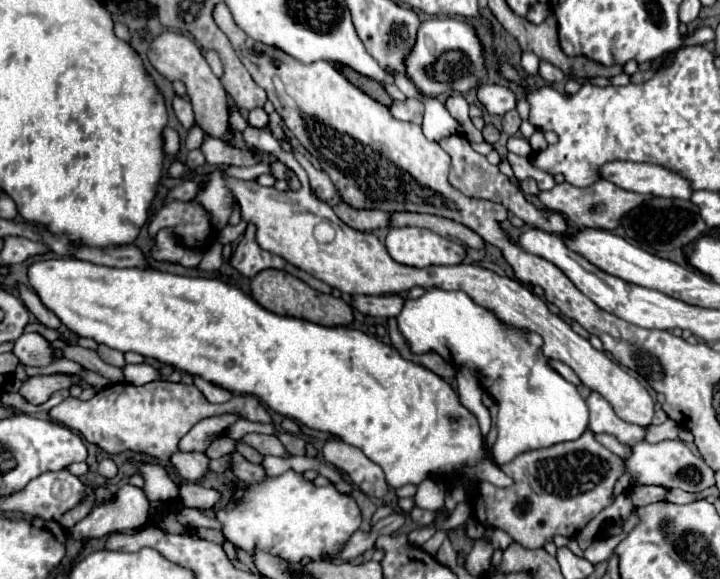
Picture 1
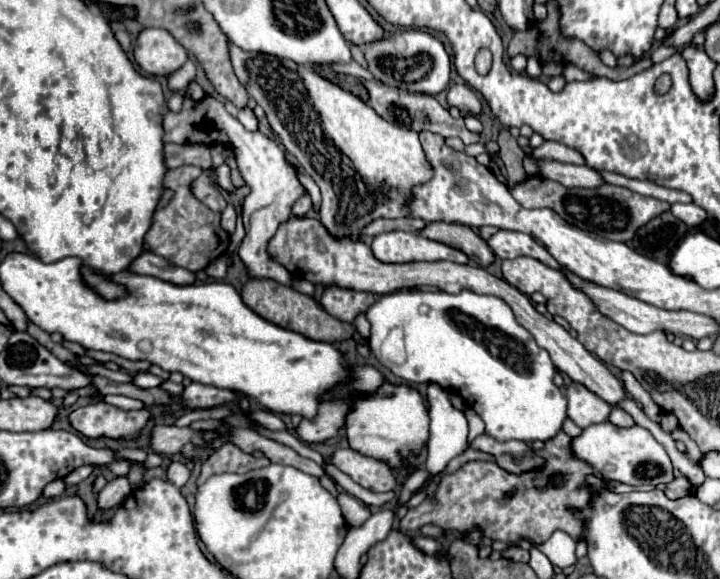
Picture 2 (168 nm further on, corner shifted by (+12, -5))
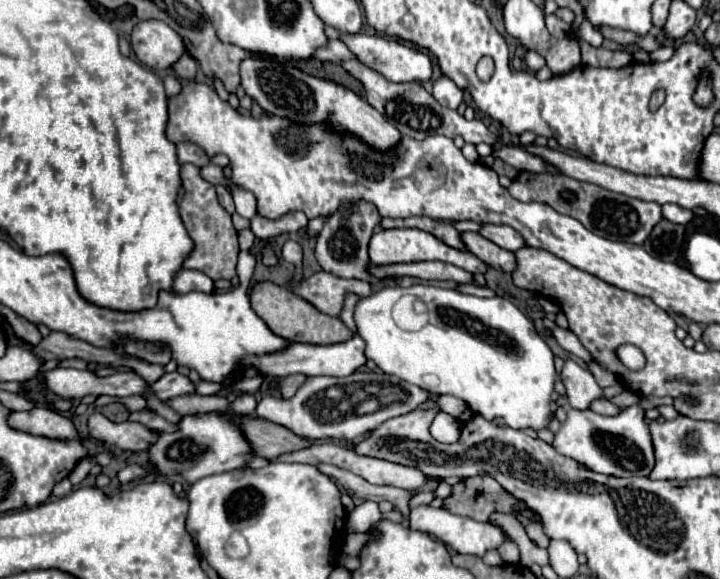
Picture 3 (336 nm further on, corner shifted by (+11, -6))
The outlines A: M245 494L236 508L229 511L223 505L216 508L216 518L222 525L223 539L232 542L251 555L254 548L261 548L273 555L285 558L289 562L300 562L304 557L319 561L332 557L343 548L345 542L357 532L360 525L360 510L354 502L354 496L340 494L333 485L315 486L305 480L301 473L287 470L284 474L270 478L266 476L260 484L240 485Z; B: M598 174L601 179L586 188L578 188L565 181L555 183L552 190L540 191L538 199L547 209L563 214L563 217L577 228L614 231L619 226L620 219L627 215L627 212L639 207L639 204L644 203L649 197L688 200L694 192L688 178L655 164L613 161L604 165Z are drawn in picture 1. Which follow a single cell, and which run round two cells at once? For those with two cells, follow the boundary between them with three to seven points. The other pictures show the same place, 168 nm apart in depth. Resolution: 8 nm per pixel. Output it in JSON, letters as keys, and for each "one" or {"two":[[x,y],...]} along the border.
{"A":"one","B":{"two":[[601,179],[607,179],[617,186],[649,196]]}}

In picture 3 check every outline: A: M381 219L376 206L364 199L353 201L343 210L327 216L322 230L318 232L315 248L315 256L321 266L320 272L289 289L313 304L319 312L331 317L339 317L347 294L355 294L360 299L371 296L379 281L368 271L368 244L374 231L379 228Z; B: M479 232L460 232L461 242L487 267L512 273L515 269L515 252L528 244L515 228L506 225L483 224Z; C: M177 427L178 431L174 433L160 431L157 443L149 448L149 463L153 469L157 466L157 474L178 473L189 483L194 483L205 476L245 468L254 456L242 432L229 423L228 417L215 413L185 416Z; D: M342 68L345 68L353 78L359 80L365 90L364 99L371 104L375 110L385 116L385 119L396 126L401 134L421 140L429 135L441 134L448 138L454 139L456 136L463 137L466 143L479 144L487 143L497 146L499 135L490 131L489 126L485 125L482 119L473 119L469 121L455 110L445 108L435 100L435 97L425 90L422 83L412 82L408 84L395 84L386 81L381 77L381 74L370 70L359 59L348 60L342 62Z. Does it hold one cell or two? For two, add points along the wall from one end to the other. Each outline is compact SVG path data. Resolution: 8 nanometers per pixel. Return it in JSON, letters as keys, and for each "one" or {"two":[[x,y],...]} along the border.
{"A":{"two":[[321,269],[329,271],[338,277],[364,279],[374,286]]},"B":{"two":[[477,233],[496,243],[502,249],[514,252]]},"C":"one","D":"one"}

